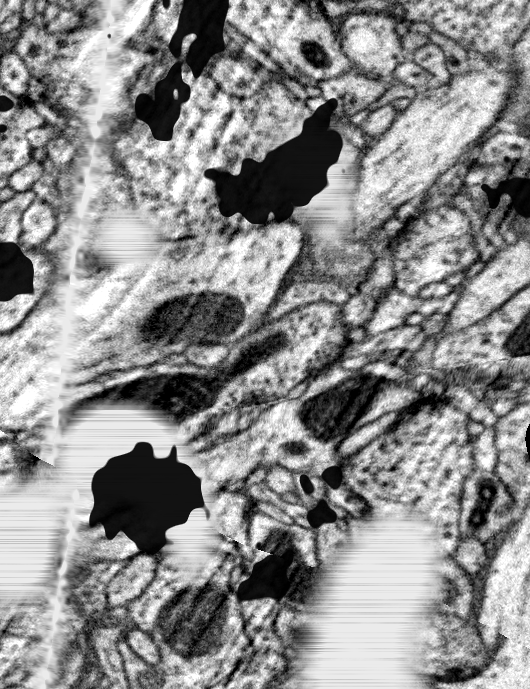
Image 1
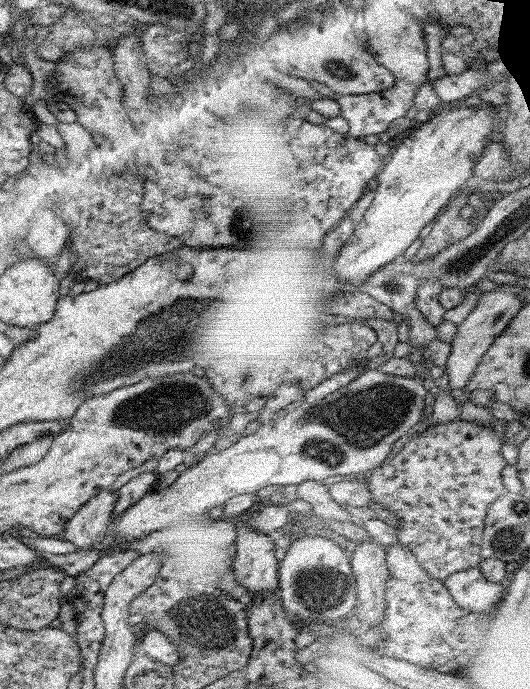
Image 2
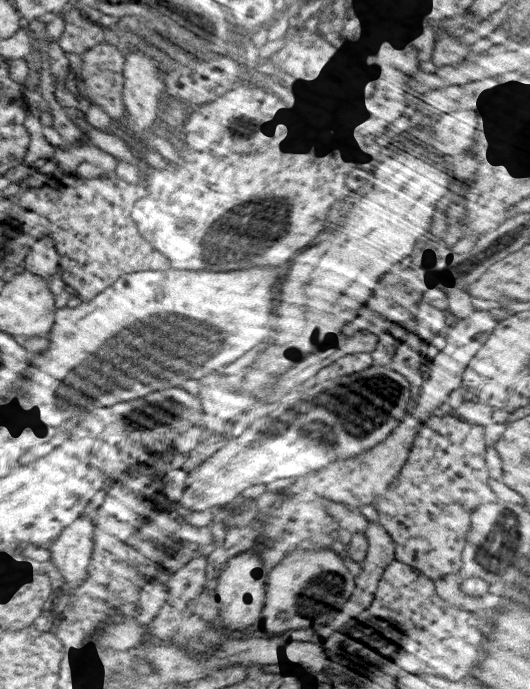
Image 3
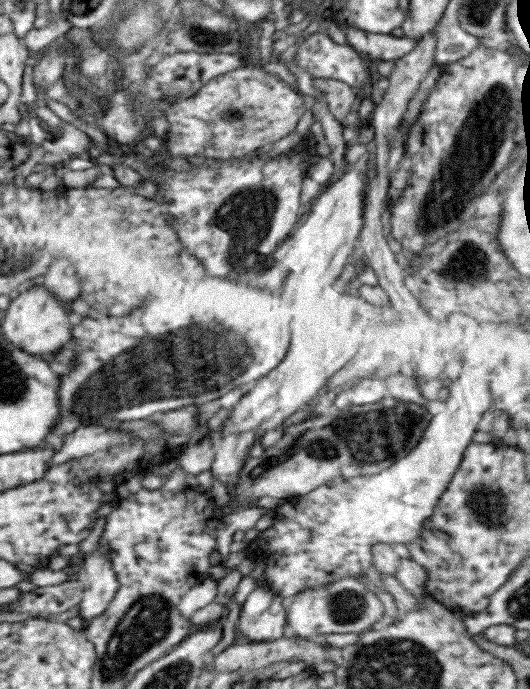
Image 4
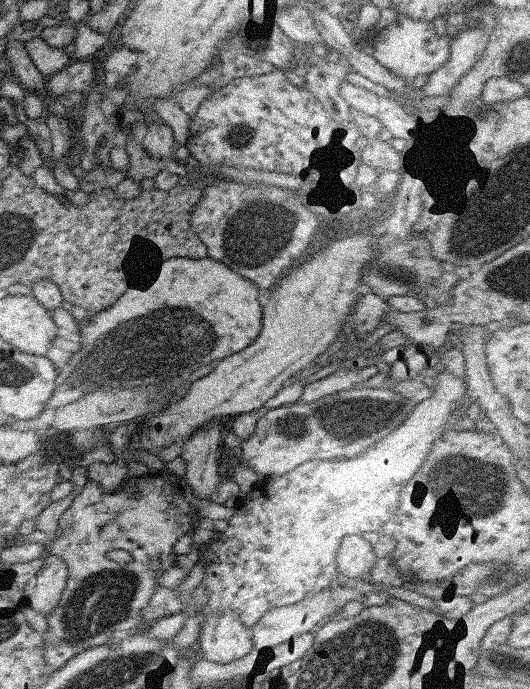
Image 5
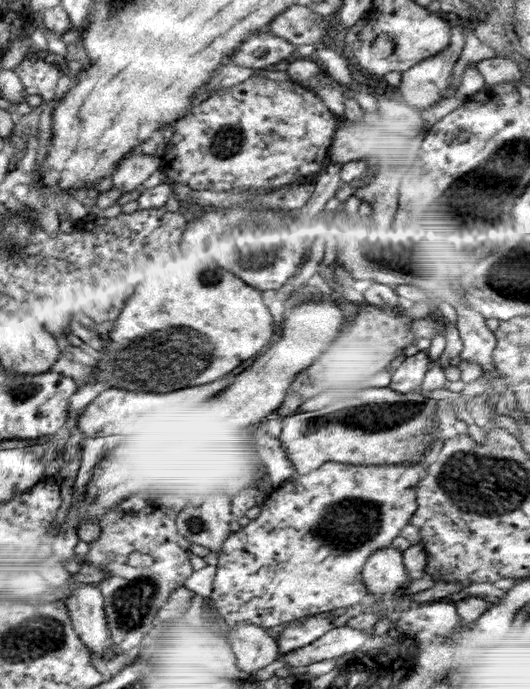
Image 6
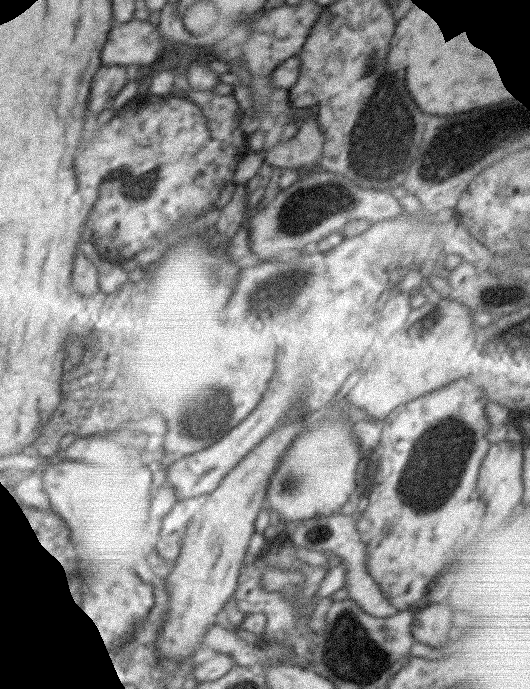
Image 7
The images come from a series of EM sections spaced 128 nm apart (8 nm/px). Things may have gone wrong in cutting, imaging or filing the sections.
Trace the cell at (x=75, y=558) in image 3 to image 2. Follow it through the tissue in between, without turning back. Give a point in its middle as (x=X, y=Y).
(x=87, y=527)

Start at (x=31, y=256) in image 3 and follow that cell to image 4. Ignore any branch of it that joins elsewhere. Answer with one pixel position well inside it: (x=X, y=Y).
(x=59, y=279)

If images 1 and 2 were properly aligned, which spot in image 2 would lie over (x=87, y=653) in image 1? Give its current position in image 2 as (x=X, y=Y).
(x=84, y=663)

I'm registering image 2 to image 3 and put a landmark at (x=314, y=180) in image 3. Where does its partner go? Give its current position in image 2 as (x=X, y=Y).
(x=326, y=180)

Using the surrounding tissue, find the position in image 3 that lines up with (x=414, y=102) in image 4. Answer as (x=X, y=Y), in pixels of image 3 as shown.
(x=449, y=132)

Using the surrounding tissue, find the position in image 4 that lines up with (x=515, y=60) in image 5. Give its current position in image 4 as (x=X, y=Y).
(x=472, y=14)

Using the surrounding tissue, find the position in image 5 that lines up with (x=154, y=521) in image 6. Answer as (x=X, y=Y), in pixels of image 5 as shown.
(x=132, y=515)

